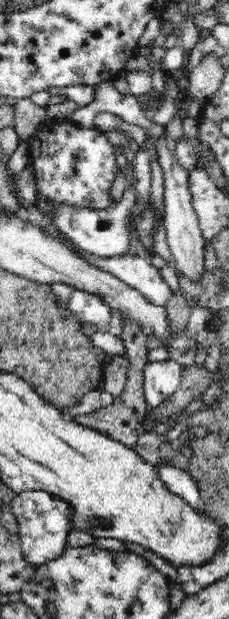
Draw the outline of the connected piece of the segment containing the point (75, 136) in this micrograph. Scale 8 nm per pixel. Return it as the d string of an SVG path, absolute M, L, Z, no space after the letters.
M46 119L27 141L36 198L80 208L107 209L110 206L110 188L116 178L117 165L114 147L104 132L98 128L78 128L66 121Z

